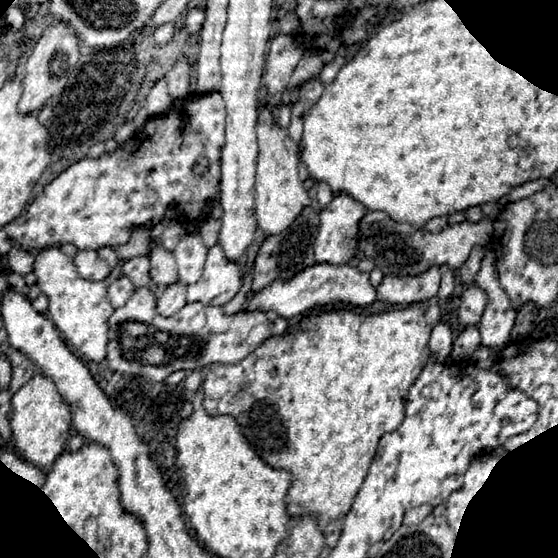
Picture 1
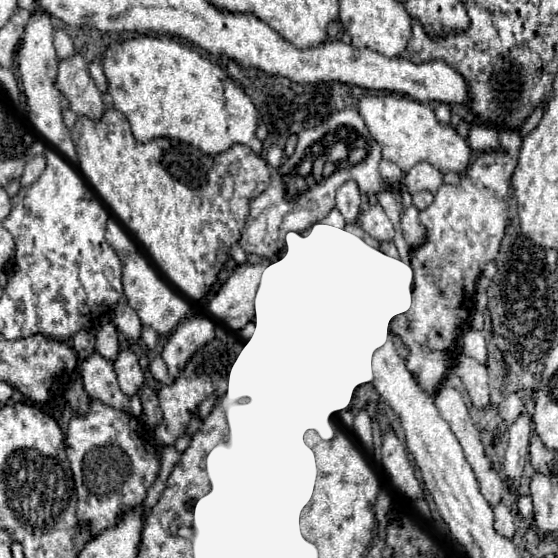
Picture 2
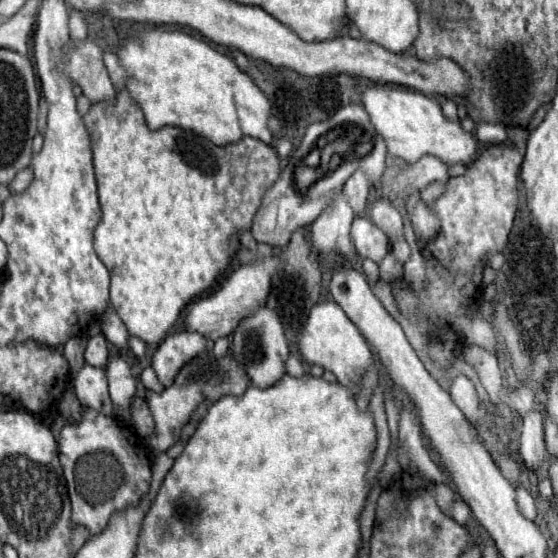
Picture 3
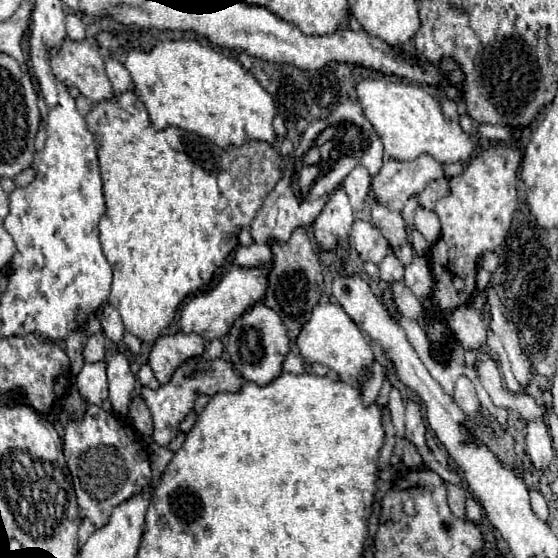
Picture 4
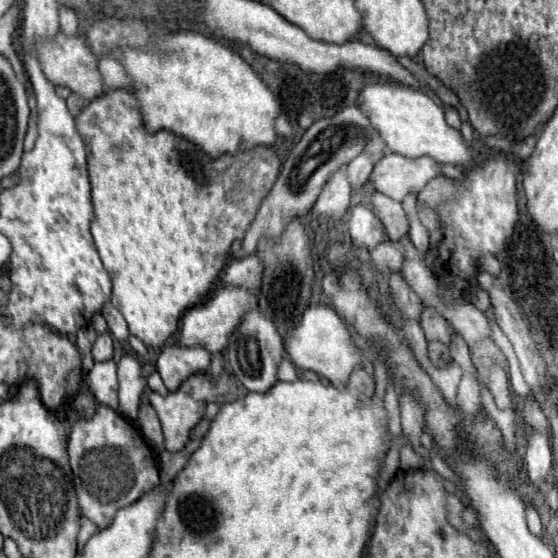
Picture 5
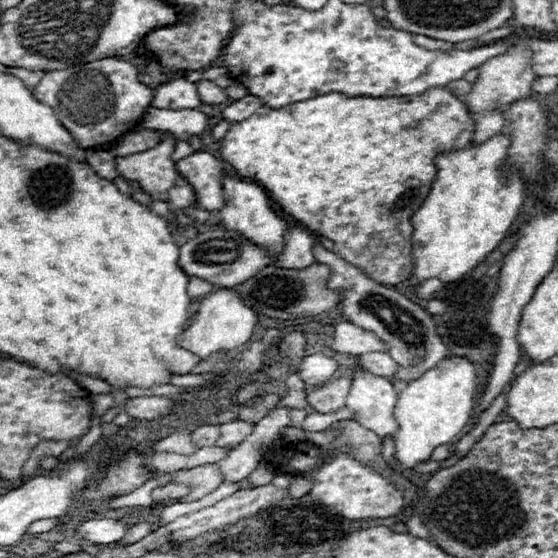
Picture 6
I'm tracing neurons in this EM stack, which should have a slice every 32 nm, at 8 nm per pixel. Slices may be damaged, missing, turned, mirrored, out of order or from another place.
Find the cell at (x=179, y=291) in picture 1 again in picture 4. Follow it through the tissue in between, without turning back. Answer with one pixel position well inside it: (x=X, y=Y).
(x=357, y=186)

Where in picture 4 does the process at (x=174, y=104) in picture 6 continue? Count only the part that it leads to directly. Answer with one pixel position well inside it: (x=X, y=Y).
(x=93, y=385)

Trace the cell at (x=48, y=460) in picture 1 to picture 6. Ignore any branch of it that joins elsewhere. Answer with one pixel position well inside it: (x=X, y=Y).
(x=549, y=393)

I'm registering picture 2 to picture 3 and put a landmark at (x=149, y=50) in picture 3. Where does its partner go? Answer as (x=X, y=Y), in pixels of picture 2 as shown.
(x=138, y=60)

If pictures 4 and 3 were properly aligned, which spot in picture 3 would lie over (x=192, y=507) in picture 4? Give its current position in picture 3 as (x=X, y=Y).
(x=194, y=513)

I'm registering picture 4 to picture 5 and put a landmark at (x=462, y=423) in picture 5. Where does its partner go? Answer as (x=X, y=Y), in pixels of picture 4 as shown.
(x=462, y=418)

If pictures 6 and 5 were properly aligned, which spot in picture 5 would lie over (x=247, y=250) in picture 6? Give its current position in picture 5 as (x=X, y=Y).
(x=245, y=325)

